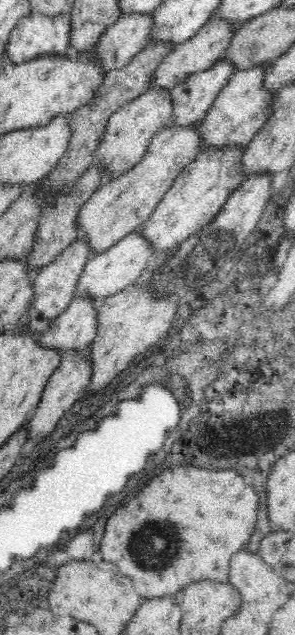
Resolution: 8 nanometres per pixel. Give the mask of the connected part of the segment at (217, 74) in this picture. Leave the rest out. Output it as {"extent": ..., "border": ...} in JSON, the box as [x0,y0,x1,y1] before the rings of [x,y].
{"extent":[172,57,237,125],"border":[[[221,57],[207,71],[195,71],[172,90],[173,125],[194,125],[201,121],[219,92],[237,69],[227,57]]]}

